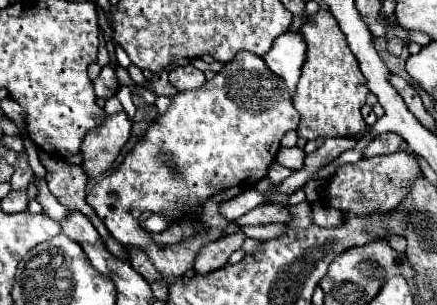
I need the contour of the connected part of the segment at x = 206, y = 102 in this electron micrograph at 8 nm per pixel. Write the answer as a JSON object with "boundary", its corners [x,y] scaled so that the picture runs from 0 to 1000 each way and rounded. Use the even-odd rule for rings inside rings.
{"boundary":[[[549,170],[531,203],[522,210],[462,289],[412,302],[389,354],[357,387],[334,439],[311,466],[311,479],[297,492],[297,505],[284,518],[284,531],[247,577],[220,597],[206,630],[197,636],[197,662],[215,682],[224,715],[243,734],[247,761],[279,800],[279,807],[311,807],[339,833],[348,852],[357,892],[375,911],[407,911],[421,905],[430,885],[444,879],[444,852],[462,807],[494,793],[508,780],[513,748],[522,741],[522,721],[503,702],[503,669],[545,643],[563,616],[590,603],[613,564],[613,544],[632,525],[632,505],[641,492],[641,459],[659,426],[682,420],[686,374],[668,348],[664,315],[654,315],[654,282],[636,249],[609,223],[609,203],[595,184],[581,184],[577,170]],[[371,511],[398,511],[403,544],[375,544]],[[330,695],[375,702],[380,715],[394,708],[394,721],[407,715],[435,715],[444,728],[467,734],[467,761],[444,767],[439,780],[426,780],[403,800],[366,807],[352,793],[352,780],[339,761],[320,754],[316,715]]]}

